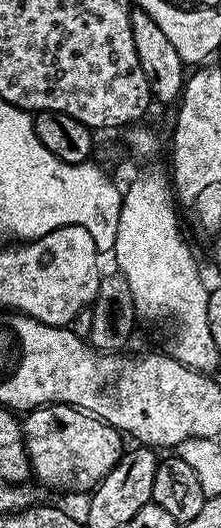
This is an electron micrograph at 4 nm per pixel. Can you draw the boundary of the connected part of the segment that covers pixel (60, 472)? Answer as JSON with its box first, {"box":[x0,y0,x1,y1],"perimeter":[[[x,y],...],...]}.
{"box":[21,403,125,491],"perimeter":[[[49,403],[26,412],[21,422],[31,474],[47,487],[76,487],[79,491],[86,487],[94,489],[125,454],[124,436],[120,431],[78,407]]]}

